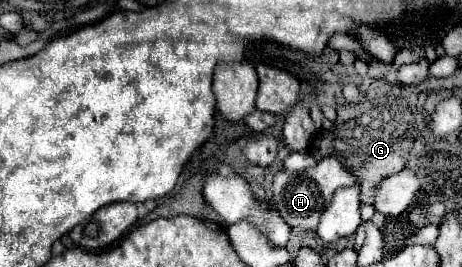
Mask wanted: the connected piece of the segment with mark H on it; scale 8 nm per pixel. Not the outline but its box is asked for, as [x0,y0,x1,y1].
[274,157,358,231]

